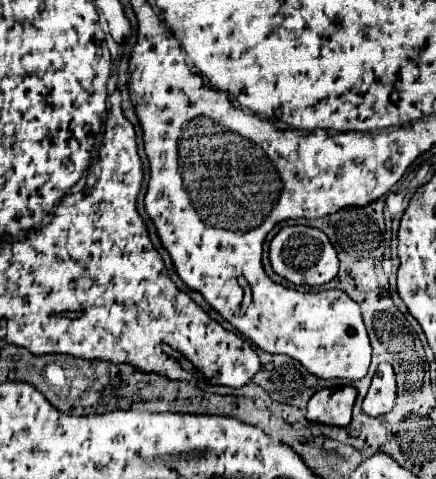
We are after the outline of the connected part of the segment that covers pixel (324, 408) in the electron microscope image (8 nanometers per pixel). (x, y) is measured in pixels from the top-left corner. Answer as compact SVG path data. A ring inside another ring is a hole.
M343 386L329 394L329 390L319 390L307 404L307 420L347 426L351 422L351 410L357 398L357 390L353 386Z

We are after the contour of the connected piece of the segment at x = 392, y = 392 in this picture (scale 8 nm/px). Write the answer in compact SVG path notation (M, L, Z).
M381 364L373 376L369 392L363 400L363 412L367 416L383 416L393 410L397 400L397 382L391 364Z

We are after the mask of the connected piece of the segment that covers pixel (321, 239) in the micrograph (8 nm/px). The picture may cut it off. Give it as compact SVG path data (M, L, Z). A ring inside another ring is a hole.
M287 226L281 228L275 238L271 240L269 246L269 260L271 260L271 268L283 276L285 280L301 286L321 286L329 280L335 278L337 270L339 270L339 260L337 260L337 252L331 246L329 238L317 230L317 228L309 228L309 226Z

